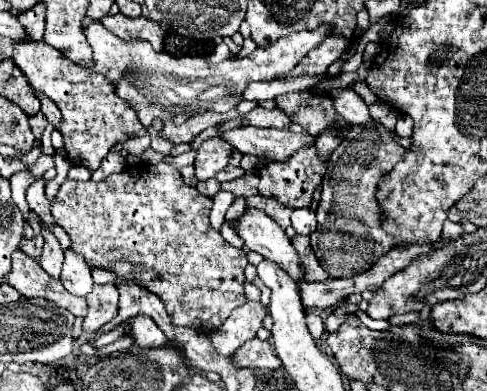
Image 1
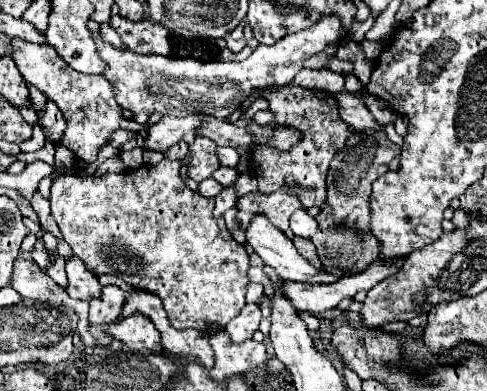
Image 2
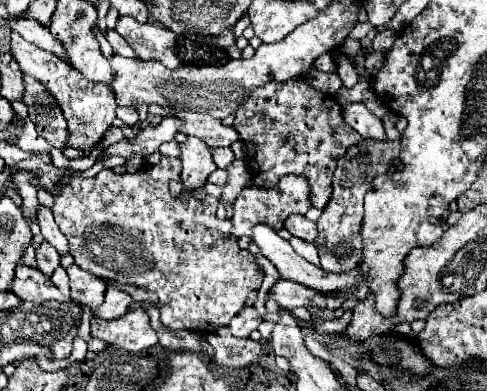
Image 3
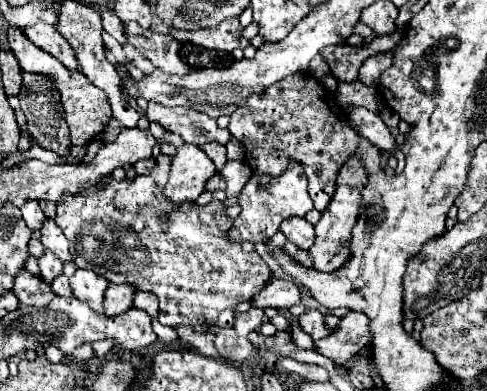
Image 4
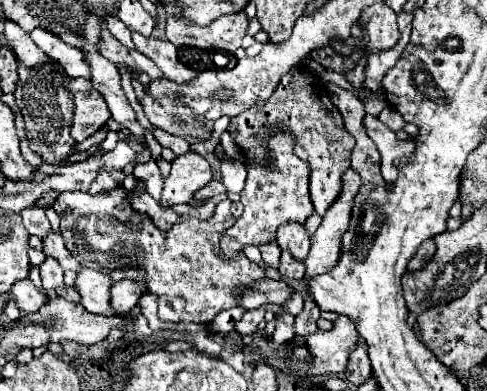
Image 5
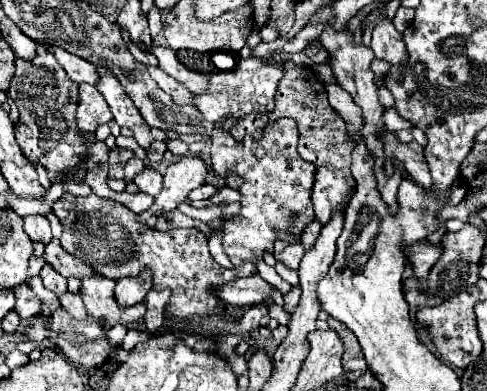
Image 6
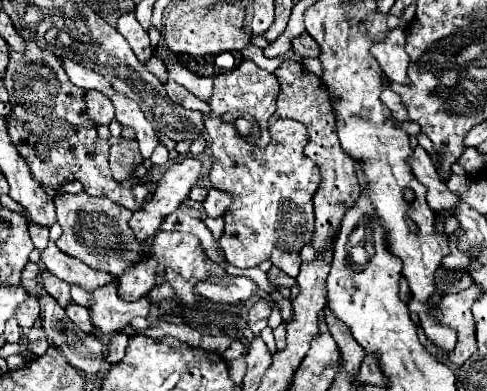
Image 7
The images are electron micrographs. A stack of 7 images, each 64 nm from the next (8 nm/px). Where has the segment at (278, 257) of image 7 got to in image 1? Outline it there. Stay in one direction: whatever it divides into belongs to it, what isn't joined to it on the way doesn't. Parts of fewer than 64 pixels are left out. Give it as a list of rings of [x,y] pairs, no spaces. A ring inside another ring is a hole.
[[[296,208],[292,212],[292,226],[298,234],[312,234],[316,230],[316,212],[312,208]]]

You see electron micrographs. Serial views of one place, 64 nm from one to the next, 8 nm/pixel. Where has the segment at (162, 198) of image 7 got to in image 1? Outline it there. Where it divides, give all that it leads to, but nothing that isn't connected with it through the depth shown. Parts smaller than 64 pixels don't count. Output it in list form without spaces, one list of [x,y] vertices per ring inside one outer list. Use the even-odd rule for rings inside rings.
[[[214,136],[202,142],[202,146],[196,152],[196,178],[208,180],[214,178],[220,170],[224,170],[230,164],[234,146],[228,144],[224,138]]]

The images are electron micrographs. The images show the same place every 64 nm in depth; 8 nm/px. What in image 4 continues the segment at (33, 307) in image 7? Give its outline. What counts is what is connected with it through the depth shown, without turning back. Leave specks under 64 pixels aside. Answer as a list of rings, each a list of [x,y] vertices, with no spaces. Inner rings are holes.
[[[22,268],[14,278],[14,296],[20,300],[22,306],[46,306],[56,294],[52,292],[52,286],[44,282],[40,276],[30,274],[26,268]]]

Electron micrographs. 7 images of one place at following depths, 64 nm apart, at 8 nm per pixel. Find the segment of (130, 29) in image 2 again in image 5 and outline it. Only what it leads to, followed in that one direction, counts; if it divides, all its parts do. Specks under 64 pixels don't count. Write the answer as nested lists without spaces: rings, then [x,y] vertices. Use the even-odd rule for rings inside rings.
[[[132,32],[132,40],[134,40],[136,50],[146,54],[150,60],[154,60],[154,64],[162,70],[162,74],[166,78],[170,78],[174,82],[186,82],[186,80],[198,76],[198,72],[194,68],[180,62],[178,48],[172,42],[144,36],[140,32]]]

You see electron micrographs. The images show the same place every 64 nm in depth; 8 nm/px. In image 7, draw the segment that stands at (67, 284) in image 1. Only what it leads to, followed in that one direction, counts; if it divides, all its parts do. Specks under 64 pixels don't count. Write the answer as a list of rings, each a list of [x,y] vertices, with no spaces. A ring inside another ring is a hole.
[[[104,284],[100,288],[90,290],[94,298],[90,306],[90,318],[98,332],[112,334],[118,328],[126,328],[136,316],[148,314],[148,298],[140,298],[136,302],[122,302],[116,294],[116,284]]]

